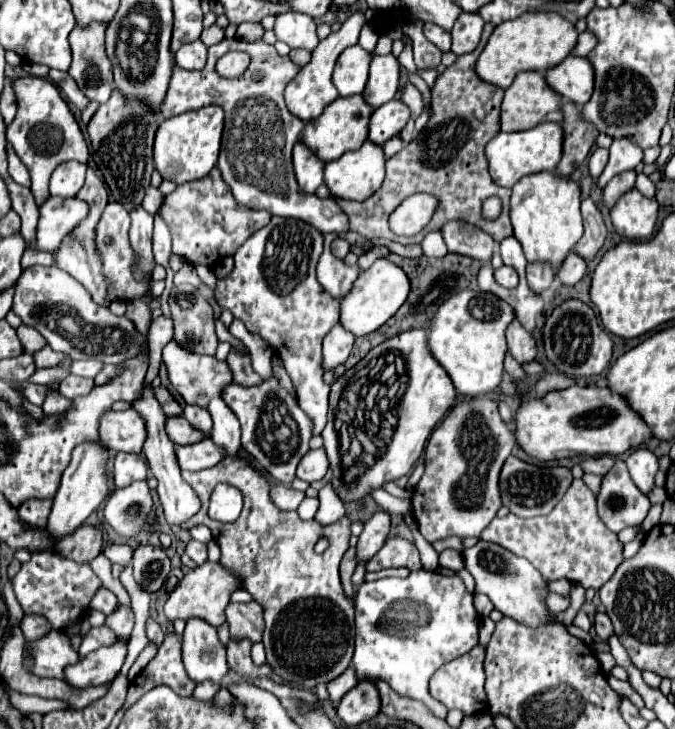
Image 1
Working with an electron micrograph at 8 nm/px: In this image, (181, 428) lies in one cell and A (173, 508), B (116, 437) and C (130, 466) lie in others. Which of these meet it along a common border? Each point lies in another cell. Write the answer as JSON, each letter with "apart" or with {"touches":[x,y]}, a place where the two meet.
{"A":{"touches":[168,434]},"B":"apart","C":"apart"}

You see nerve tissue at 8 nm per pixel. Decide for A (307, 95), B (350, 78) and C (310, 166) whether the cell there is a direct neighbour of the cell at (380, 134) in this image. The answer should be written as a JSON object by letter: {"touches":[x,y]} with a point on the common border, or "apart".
{"A":"apart","B":"apart","C":"apart"}

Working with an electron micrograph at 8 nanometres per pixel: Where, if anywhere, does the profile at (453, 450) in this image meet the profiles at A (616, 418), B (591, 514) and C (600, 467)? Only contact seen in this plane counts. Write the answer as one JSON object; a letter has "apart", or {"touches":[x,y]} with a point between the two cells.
{"A":{"touches":[513,435]},"B":{"touches":[486,526]},"C":"apart"}

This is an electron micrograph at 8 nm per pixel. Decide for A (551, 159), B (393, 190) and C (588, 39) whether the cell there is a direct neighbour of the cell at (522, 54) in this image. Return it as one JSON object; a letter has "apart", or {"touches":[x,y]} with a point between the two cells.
{"A":"apart","B":{"touches":[476,60]},"C":{"touches":[575,44]}}

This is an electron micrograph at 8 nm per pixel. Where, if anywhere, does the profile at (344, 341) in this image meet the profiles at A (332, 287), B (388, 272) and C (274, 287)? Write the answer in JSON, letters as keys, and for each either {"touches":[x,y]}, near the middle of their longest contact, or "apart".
{"A":"apart","B":{"touches":[347,329]},"C":{"touches":[321,348]}}

